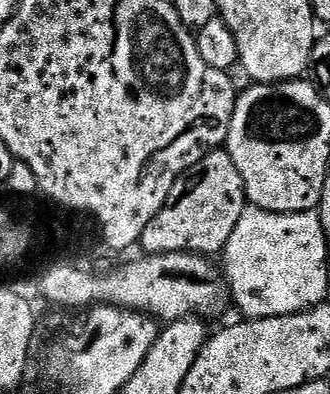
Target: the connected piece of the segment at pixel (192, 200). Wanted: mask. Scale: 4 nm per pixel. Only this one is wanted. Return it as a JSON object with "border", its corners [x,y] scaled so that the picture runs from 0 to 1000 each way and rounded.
{"border":[[[685,378],[621,393],[576,452],[579,475],[545,497],[542,513],[521,510],[482,546],[476,569],[448,574],[433,591],[427,624],[445,632],[436,637],[448,647],[552,635],[618,650],[661,647],[682,635],[721,558],[752,528],[742,457],[730,457],[730,437],[718,437],[718,416],[706,416],[706,396]]]}

